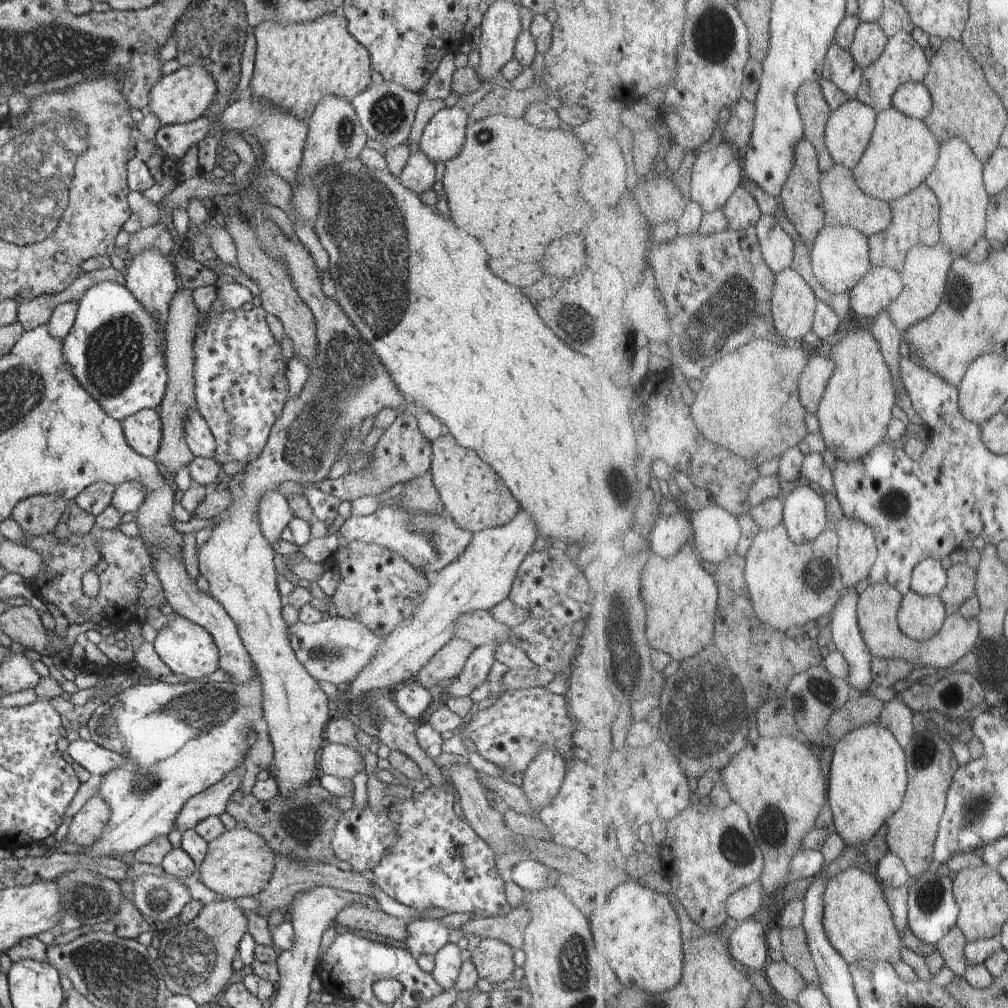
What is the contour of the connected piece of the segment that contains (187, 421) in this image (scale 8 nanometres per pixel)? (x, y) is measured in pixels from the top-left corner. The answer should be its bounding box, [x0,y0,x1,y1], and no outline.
[184,408,214,458]

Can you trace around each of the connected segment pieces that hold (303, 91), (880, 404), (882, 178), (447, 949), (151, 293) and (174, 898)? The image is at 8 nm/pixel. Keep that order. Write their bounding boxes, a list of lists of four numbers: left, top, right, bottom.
[[249,13,372,121],[817,326,899,462],[854,108,942,202],[431,943,466,991],[125,248,178,333],[133,874,191,923]]

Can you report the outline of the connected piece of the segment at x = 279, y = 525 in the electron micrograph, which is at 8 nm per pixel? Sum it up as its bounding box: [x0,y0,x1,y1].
[258,492,292,544]

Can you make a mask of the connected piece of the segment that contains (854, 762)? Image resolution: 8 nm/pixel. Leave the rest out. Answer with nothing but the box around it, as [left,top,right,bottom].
[830,725,911,845]

